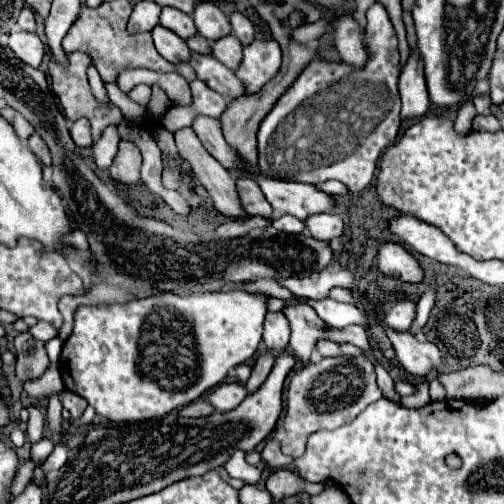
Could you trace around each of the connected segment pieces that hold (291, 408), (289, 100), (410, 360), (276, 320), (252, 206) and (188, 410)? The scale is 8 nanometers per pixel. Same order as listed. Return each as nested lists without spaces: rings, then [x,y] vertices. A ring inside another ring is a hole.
[[[323,358],[317,364],[303,366],[293,378],[287,388],[287,406],[285,406],[285,418],[283,428],[285,436],[281,438],[281,450],[283,454],[289,454],[293,458],[299,458],[305,454],[307,438],[321,430],[329,428],[333,430],[333,424],[347,424],[357,418],[371,402],[377,402],[381,398],[381,390],[375,382],[375,368],[369,358]],[[323,374],[323,396],[315,398],[315,382]]]
[[[375,2],[367,10],[367,42],[369,42],[369,60],[365,68],[355,70],[343,62],[325,62],[313,60],[305,70],[297,76],[297,80],[287,88],[287,92],[273,104],[267,118],[261,122],[257,132],[257,148],[259,148],[259,174],[277,180],[305,182],[305,184],[321,184],[327,180],[343,182],[353,194],[363,192],[373,176],[383,150],[395,142],[399,132],[399,52],[397,52],[397,36],[389,14],[383,4]]]
[[[385,330],[385,332],[393,342],[397,360],[403,364],[403,368],[409,374],[425,378],[431,370],[439,372],[441,368],[445,368],[447,360],[435,344],[421,342],[409,332],[393,332],[393,330]]]
[[[267,312],[263,344],[267,350],[285,350],[289,344],[291,326],[283,312]]]
[[[239,178],[237,180],[237,192],[239,192],[243,208],[249,210],[247,214],[263,216],[263,218],[273,218],[273,208],[265,200],[261,188],[257,186],[257,182],[253,178]]]
[[[195,400],[179,410],[179,414],[185,418],[201,418],[201,416],[209,416],[211,412],[213,412],[213,408],[205,400]]]

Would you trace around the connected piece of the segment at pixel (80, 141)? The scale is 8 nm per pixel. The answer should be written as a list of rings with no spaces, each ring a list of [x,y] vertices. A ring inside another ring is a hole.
[[[85,118],[73,122],[71,126],[71,138],[75,140],[77,146],[89,146],[91,144],[91,132],[89,132],[89,122]]]

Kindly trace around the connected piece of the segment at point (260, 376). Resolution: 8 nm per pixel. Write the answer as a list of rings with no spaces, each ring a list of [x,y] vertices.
[[[263,354],[263,356],[257,358],[257,362],[255,362],[255,366],[253,366],[253,372],[251,372],[251,378],[249,378],[247,384],[245,384],[245,388],[247,388],[249,394],[255,392],[255,390],[259,390],[259,386],[261,386],[261,384],[265,382],[265,378],[269,376],[273,362],[275,362],[275,356],[273,356],[273,354]]]

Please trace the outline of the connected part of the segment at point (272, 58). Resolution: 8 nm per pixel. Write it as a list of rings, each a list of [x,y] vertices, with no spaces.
[[[253,40],[243,48],[243,60],[235,74],[243,82],[245,92],[255,94],[277,74],[279,66],[281,46],[277,46],[277,40]]]

